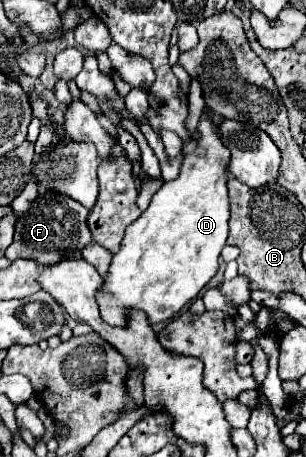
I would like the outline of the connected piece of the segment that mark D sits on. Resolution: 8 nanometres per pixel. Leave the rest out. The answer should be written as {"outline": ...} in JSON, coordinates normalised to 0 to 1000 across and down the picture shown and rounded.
{"outline":[[[660,258],[647,271],[647,306],[641,324],[608,337],[595,354],[588,385],[562,398],[536,398],[529,411],[497,429],[490,451],[464,473],[412,499],[392,547],[366,560],[353,600],[320,630],[320,670],[333,696],[366,709],[405,718],[418,709],[425,678],[477,683],[490,709],[556,705],[608,665],[621,665],[654,635],[693,613],[712,591],[712,560],[745,521],[745,481],[752,481],[752,433],[745,433],[745,368],[752,328],[719,311],[712,284],[699,280],[693,258]]]}

